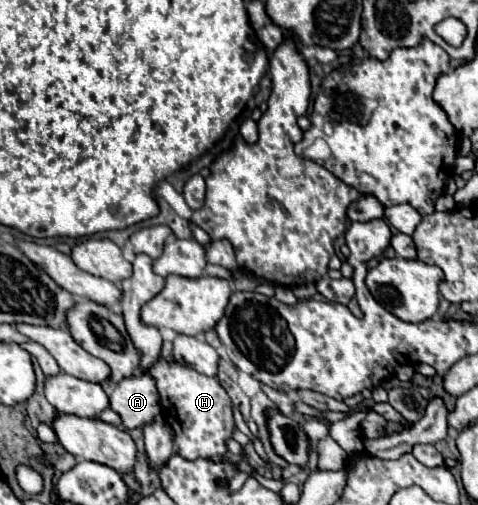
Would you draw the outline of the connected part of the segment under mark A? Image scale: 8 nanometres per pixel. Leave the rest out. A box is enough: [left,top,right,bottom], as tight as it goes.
[109,374,161,430]

